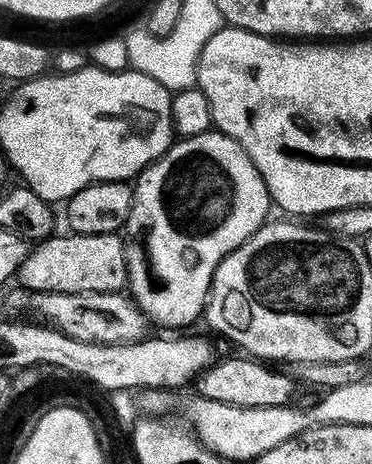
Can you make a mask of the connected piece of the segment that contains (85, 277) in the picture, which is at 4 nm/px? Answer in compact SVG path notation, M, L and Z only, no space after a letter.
M53 234L29 250L18 270L19 286L28 291L53 291L75 295L111 291L120 293L125 290L128 281L128 257L125 240L119 234L60 234Z

